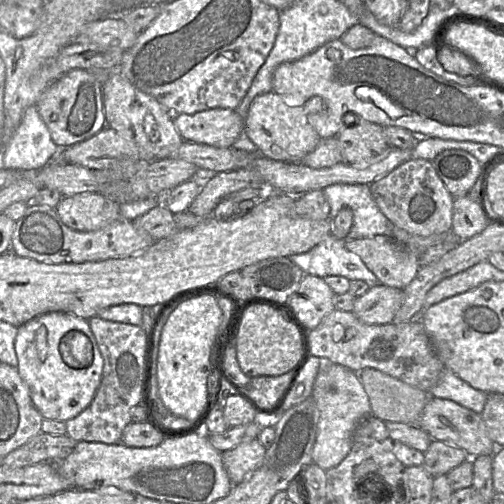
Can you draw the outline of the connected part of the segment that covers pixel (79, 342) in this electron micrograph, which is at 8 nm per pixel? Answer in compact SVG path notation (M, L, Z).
M64 312L45 313L35 317L34 319L18 327L18 332L15 337L14 344L15 344L16 355L18 358L19 374L29 389L30 396L34 406L44 419L66 422L76 417L78 414L80 414L84 409L86 409L89 406L101 383L104 360L98 348L95 336L91 331L88 320L77 317L71 313L64 313Z

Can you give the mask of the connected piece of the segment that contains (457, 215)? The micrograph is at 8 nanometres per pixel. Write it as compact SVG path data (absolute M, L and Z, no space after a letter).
M467 195L454 198L451 231L460 242L480 234L487 224L487 217L480 203Z

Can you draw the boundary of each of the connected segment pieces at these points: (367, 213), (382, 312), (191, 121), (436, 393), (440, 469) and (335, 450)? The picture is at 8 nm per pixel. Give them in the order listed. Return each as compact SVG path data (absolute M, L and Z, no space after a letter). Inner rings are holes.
M332 184L323 189L323 193L330 205L329 220L335 219L340 210L349 207L353 211L353 224L346 236L348 240L363 239L376 235L391 235L393 224L382 213L376 204L370 185L368 184Z
M378 283L356 298L353 313L365 324L389 324L394 320L403 299L403 289Z
M227 108L176 114L173 119L184 141L218 148L232 147L245 128L244 118L236 110Z
M444 369L442 371L438 382L430 389L429 394L431 397L452 400L478 414L481 414L483 411L488 397L488 393L471 387L449 369Z
M439 440L432 441L424 455L423 466L433 477L446 475L468 459L461 448Z
M321 359L311 397L319 412L312 462L326 471L336 467L348 455L353 433L357 425L371 414L371 406L359 373L328 359Z

